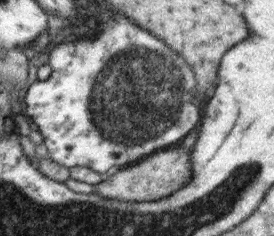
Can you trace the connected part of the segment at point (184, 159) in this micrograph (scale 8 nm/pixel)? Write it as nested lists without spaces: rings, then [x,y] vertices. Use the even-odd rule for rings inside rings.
[[[172,149],[170,151],[154,152],[144,161],[121,168],[108,180],[102,180],[95,185],[95,192],[102,198],[122,201],[152,202],[172,195],[174,191],[188,185],[191,175],[191,149]]]

